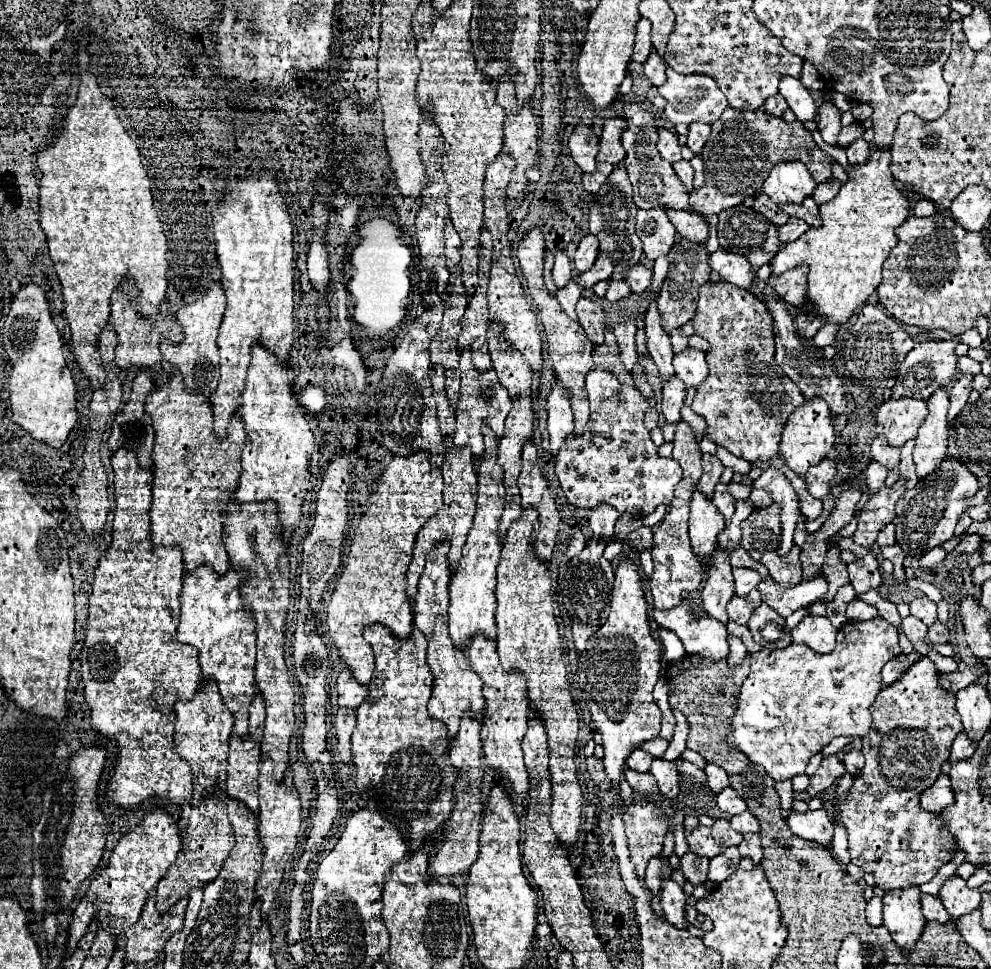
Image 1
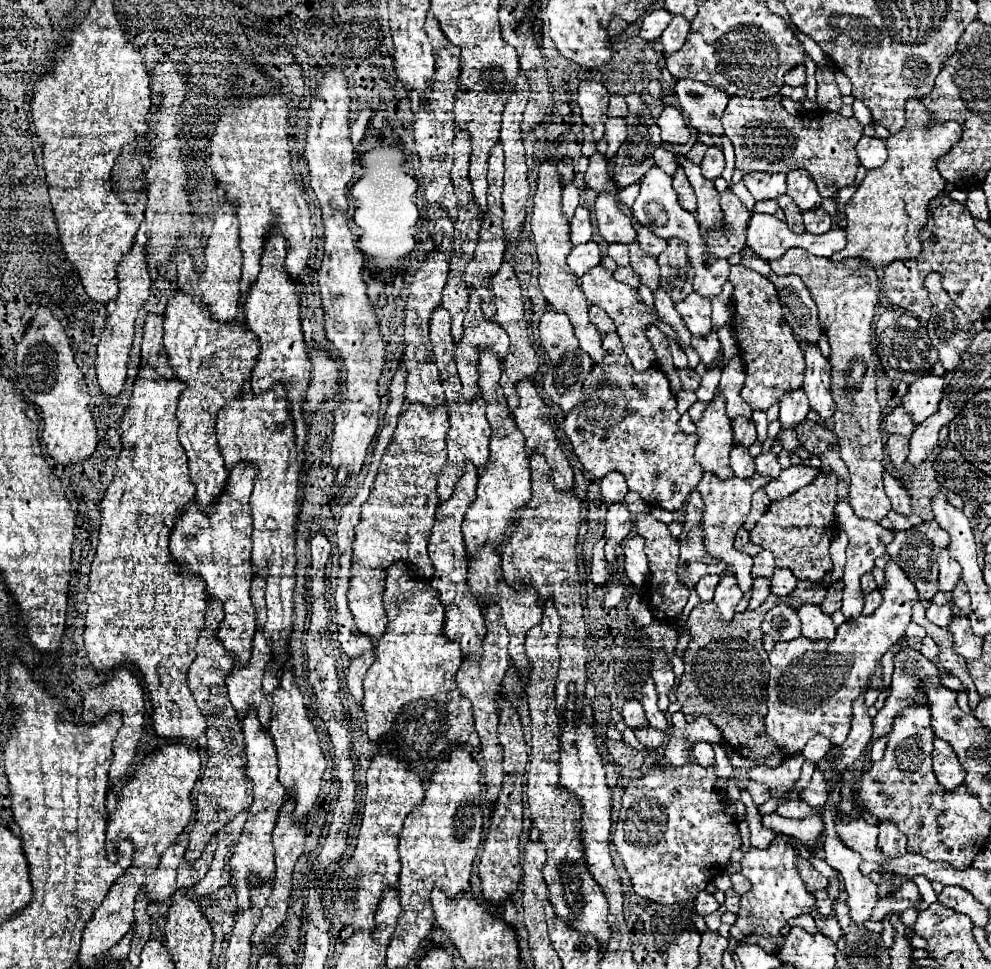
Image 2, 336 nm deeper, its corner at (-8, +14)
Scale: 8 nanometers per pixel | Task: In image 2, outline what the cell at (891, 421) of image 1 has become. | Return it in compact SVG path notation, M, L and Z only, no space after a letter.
M923 375L913 385L909 385L907 395L903 397L903 407L911 413L915 423L923 423L931 413L935 413L943 397L943 377Z

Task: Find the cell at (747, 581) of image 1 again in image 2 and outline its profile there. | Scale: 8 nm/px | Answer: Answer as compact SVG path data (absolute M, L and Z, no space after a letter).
M761 551L759 555L753 557L755 565L753 565L753 577L771 577L775 571L775 563L773 563L773 553L771 551Z

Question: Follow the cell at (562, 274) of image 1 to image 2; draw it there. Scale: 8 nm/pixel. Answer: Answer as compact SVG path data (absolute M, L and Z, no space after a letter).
M579 205L575 209L575 217L571 221L571 243L573 245L581 245L587 243L591 239L593 227L591 227L591 219L589 219L589 209Z

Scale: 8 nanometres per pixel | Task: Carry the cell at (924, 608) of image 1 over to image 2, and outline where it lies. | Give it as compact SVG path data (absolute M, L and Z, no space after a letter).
M943 549L937 557L939 561L939 591L953 591L957 581L961 579L961 567L949 553Z

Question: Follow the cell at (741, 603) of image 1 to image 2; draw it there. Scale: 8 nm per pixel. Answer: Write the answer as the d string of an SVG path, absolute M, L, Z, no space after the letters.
M755 579L755 583L753 583L753 589L751 589L751 601L749 601L749 609L757 609L767 597L769 597L769 585L771 585L771 581L769 579Z

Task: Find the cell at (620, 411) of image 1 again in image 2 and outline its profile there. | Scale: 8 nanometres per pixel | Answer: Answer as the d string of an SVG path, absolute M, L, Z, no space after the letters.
M617 333L605 335L603 363L595 363L591 373L585 377L581 401L565 415L563 431L569 437L575 455L595 479L603 479L609 471L621 471L627 479L629 489L639 493L651 507L679 511L703 477L703 467L695 461L693 455L699 443L699 435L687 435L679 429L677 399L669 387L667 377L657 367L649 369L647 373L635 371L627 353L623 351L623 343Z

